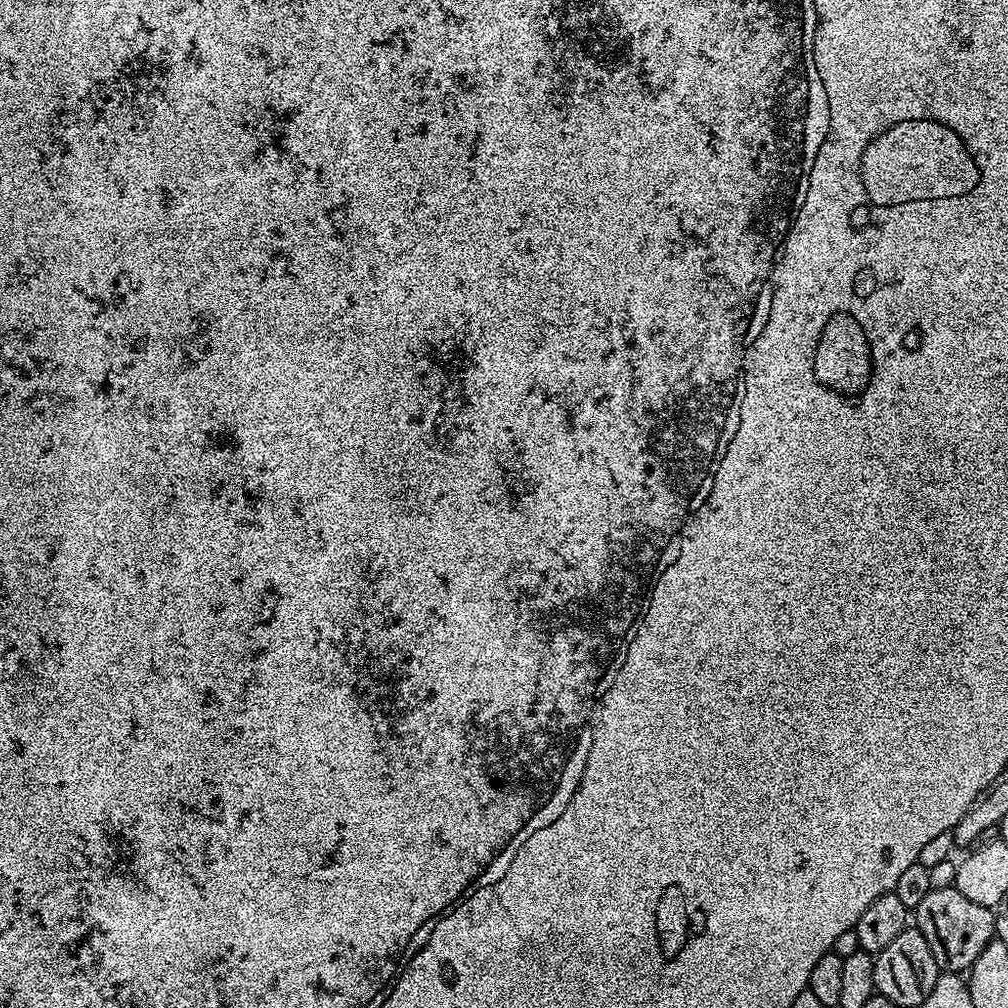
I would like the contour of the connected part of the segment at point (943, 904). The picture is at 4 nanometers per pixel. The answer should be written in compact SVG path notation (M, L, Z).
M955 886L933 888L928 892L914 909L914 924L926 938L937 966L943 971L957 974L971 969L974 958L982 954L982 950L996 935L993 909L978 906L978 902L970 902L970 898L966 898L966 894L962 894Z

